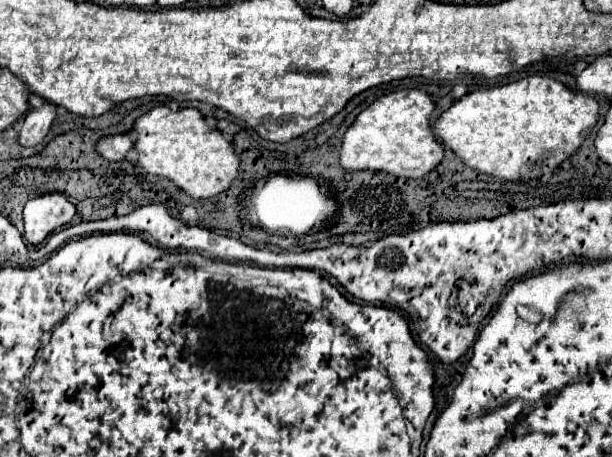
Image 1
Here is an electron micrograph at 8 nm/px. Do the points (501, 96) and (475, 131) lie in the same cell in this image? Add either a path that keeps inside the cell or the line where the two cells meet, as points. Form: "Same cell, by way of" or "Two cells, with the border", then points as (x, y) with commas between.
Same cell, by way of (495, 101), (487, 124)

